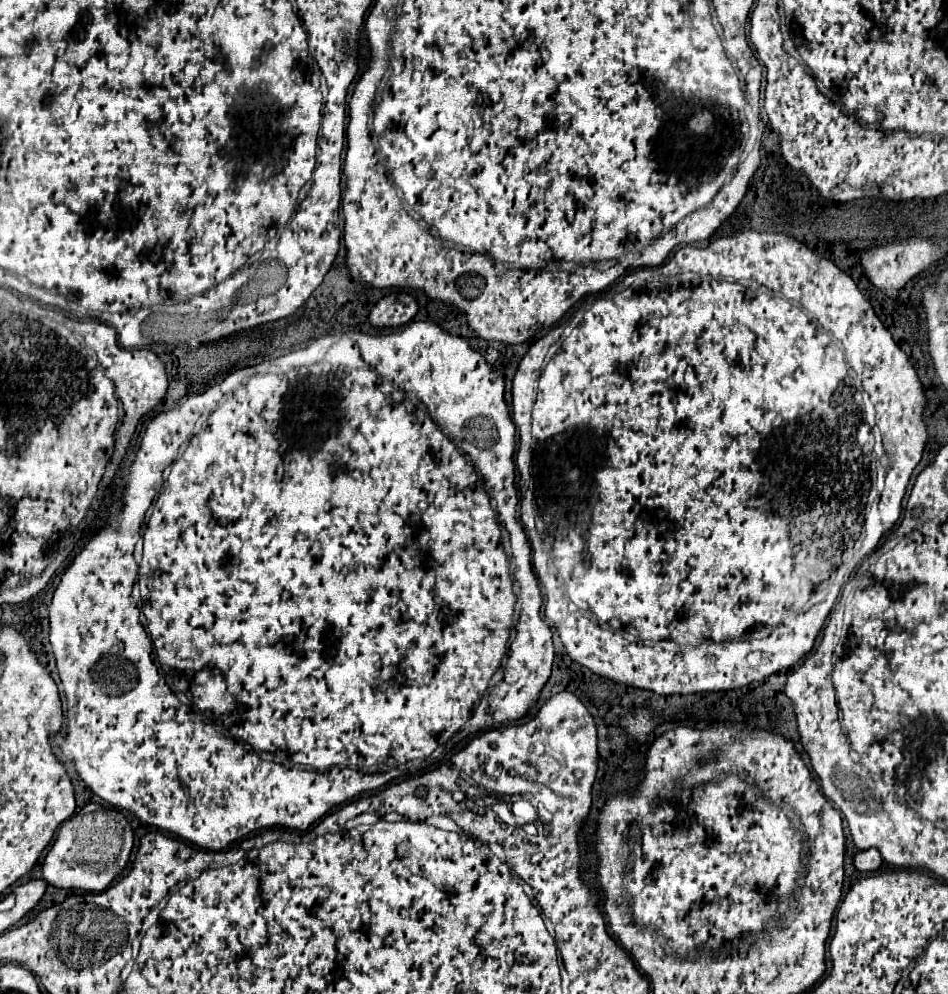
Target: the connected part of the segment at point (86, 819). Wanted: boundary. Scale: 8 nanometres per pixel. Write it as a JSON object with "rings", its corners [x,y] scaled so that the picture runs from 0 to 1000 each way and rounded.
{"rings":[[[90,810],[79,822],[66,828],[60,846],[45,868],[45,886],[58,894],[92,898],[111,896],[134,872],[140,856],[140,838],[130,838],[115,816],[104,810]]]}

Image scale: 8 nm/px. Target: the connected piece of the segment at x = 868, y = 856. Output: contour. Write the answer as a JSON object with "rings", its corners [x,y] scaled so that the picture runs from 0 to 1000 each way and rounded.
{"rings":[[[912,854],[912,856],[906,856],[904,860],[902,860],[902,864],[900,864],[900,868],[902,868],[902,874],[904,876],[912,876],[912,878],[917,878],[917,876],[925,876],[927,872],[929,872],[929,858],[925,856],[925,854]]]}

